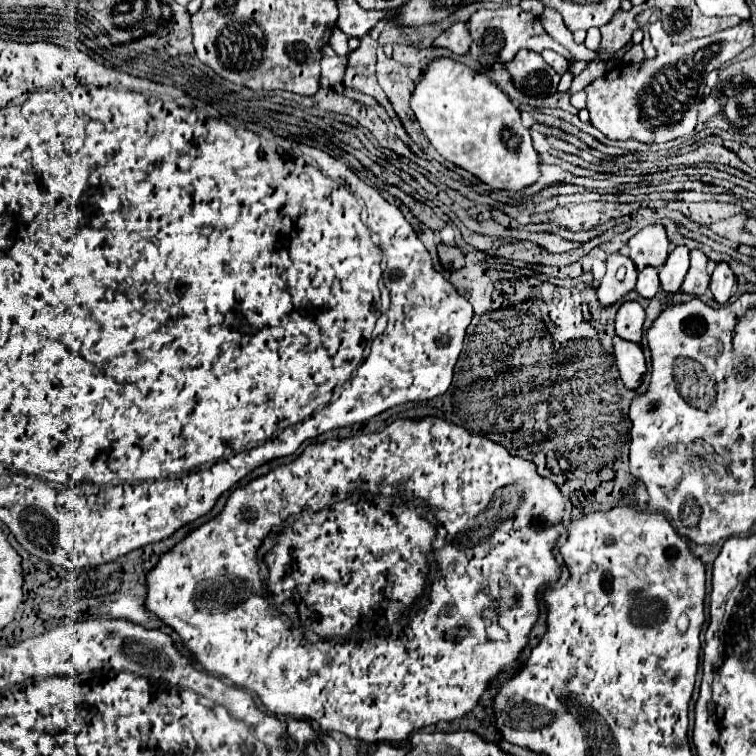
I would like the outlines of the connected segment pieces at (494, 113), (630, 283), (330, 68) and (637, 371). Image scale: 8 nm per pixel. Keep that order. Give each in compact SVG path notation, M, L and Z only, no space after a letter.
M436 57L420 73L418 83L414 85L410 107L420 123L424 135L434 145L434 149L454 165L470 171L492 189L520 191L526 185L532 185L538 177L538 153L532 147L530 131L520 121L520 111L512 105L508 95L498 89L498 85L484 71L474 71L464 63L458 63L450 57Z
M612 253L606 259L606 275L598 287L598 299L602 305L622 301L628 291L634 289L638 269L624 253Z
M330 45L322 47L320 65L322 65L322 77L326 77L330 83L342 83L346 61Z
M614 335L612 345L614 345L616 367L620 371L620 377L622 377L624 385L628 389L636 389L642 381L642 375L646 373L646 361L644 361L642 349L638 347L638 343L626 341L618 335Z

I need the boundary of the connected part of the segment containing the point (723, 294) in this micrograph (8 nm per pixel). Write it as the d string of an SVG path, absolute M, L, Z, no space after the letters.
M726 261L716 263L714 273L712 273L712 279L710 279L710 291L712 291L714 299L716 299L720 305L730 299L734 283L736 283L736 277L734 277L730 265L728 265Z

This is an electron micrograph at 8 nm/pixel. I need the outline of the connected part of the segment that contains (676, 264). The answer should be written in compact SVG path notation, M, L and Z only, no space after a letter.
M684 245L672 247L672 251L668 253L666 263L660 269L662 289L668 291L668 293L678 291L686 271L688 271L688 247L684 247Z

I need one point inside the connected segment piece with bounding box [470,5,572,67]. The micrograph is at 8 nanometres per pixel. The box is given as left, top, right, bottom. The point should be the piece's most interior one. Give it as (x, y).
(496, 35)

